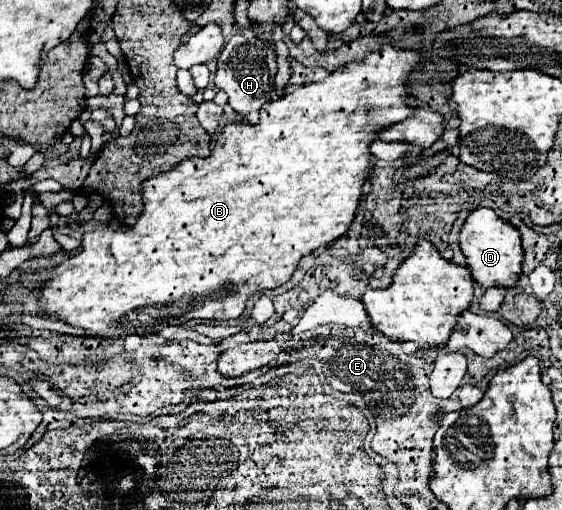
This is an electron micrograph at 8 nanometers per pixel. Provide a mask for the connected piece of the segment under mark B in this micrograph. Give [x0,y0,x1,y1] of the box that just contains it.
[39,44,423,340]

